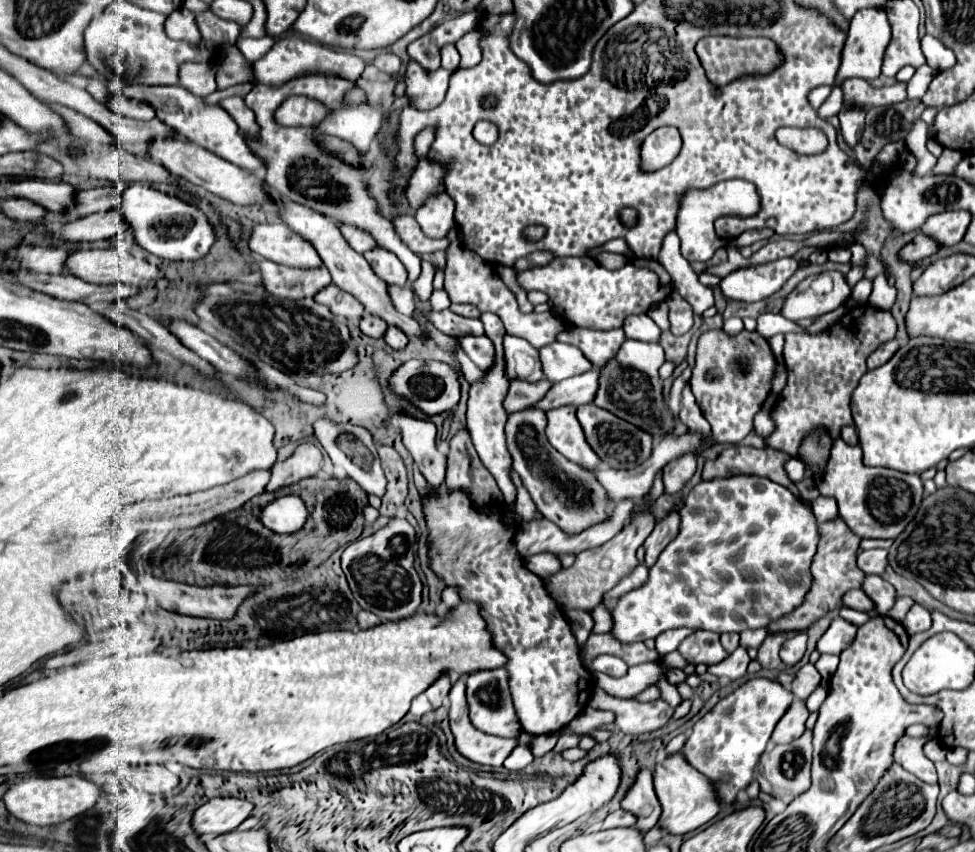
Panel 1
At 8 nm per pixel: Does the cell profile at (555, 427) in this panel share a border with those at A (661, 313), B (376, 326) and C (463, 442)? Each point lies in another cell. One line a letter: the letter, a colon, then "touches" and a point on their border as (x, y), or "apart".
A: apart
B: apart
C: apart

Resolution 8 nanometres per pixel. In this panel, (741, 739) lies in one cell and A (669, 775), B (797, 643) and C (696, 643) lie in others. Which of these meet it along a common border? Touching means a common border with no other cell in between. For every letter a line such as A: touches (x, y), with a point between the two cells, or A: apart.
A: touches (703, 775)
B: apart
C: apart

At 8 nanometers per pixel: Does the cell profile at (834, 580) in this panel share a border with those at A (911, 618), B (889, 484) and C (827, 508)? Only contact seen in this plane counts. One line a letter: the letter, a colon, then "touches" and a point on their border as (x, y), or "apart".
A: apart
B: touches (849, 526)
C: touches (828, 519)

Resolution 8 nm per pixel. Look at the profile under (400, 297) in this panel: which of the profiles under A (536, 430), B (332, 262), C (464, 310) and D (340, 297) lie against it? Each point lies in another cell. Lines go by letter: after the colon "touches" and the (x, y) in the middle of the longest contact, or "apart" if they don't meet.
A: apart
B: touches (395, 305)
C: apart
D: apart

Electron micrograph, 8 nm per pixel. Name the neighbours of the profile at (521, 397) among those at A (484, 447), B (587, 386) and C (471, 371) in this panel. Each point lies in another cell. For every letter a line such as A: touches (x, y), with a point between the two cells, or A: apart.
A: touches (504, 398)
B: touches (544, 395)
C: apart

